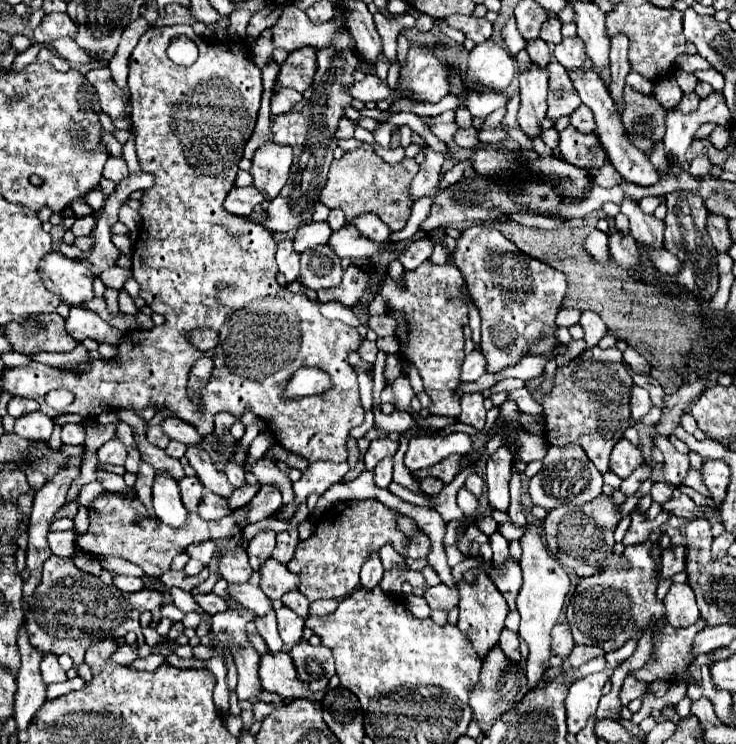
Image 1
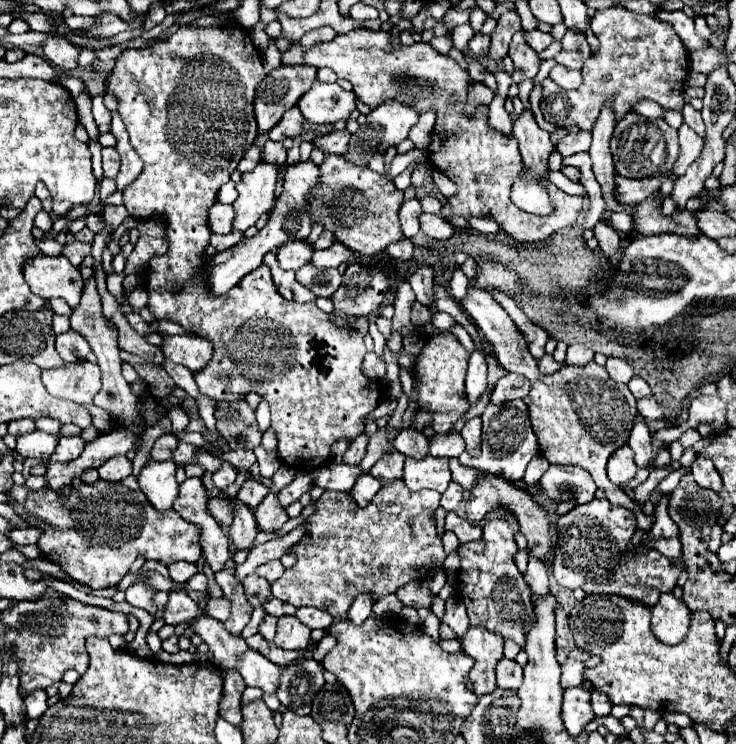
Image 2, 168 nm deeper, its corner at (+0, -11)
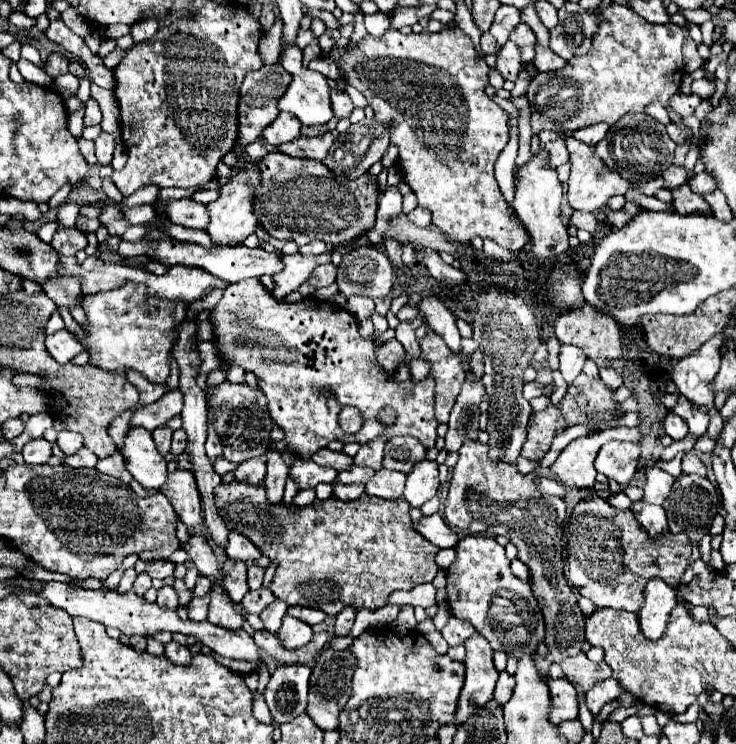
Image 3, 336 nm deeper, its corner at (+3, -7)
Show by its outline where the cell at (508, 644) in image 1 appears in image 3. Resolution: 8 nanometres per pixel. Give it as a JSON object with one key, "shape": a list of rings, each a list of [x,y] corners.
{"shape":[[[501,672],[499,674],[499,680],[497,680],[497,688],[495,688],[495,696],[493,700],[499,704],[499,706],[505,706],[513,694],[513,684],[515,684],[515,678],[507,672]]]}

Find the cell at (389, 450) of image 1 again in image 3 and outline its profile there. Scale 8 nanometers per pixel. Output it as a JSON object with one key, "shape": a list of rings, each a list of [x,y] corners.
{"shape":[[[381,468],[373,476],[373,480],[365,486],[365,494],[377,496],[383,500],[397,500],[397,498],[403,498],[403,486],[405,486],[405,474]]]}

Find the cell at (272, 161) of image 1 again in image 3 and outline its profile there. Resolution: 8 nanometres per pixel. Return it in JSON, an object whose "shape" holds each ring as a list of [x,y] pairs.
{"shape":[[[245,162],[243,170],[225,186],[219,188],[219,198],[207,204],[207,212],[209,212],[209,226],[205,228],[205,232],[209,232],[209,238],[213,244],[217,246],[237,246],[241,244],[247,236],[255,234],[257,230],[257,218],[253,214],[253,188],[257,188],[259,184],[259,170],[255,168],[253,162]]]}

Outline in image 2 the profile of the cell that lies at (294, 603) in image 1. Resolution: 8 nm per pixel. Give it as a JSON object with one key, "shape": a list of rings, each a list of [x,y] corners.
{"shape":[[[270,598],[266,604],[264,604],[264,610],[272,616],[284,616],[284,614],[296,614],[296,608],[292,604],[284,604],[282,600],[278,598]]]}

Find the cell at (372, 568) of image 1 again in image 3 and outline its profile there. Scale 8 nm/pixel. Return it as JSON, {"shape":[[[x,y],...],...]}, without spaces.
{"shape":[[[347,606],[335,620],[335,630],[333,634],[335,636],[349,636],[351,628],[353,628],[353,622],[355,622],[355,610],[353,606]]]}

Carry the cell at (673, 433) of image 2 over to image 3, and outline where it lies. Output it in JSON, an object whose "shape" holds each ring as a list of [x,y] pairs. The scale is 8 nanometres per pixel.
{"shape":[[[611,428],[605,432],[589,434],[583,438],[573,440],[557,458],[557,462],[551,466],[551,474],[571,488],[587,488],[595,484],[595,456],[599,448],[609,440],[629,440],[629,442],[641,442],[641,432],[637,428]]]}

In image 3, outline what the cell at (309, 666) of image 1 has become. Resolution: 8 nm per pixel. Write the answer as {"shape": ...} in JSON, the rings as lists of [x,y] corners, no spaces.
{"shape":[[[279,666],[263,692],[269,712],[277,724],[285,724],[305,712],[311,670],[307,666]]]}

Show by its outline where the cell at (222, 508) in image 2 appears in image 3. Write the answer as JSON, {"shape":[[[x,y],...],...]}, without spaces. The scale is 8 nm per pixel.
{"shape":[[[229,482],[215,488],[215,502],[219,516],[231,532],[247,536],[271,562],[277,564],[275,582],[271,592],[275,598],[287,602],[289,606],[311,606],[323,610],[329,616],[337,616],[345,606],[377,610],[387,604],[387,598],[395,590],[413,590],[419,584],[433,582],[437,574],[435,554],[437,546],[429,544],[411,528],[409,504],[407,500],[381,500],[377,496],[361,494],[353,502],[341,500],[313,500],[307,506],[297,504],[269,504],[265,500],[265,484],[245,484]]]}

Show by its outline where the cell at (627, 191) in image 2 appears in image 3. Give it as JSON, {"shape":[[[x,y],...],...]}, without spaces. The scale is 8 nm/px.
{"shape":[[[563,134],[563,139],[567,142],[569,148],[569,162],[571,162],[571,176],[569,176],[569,206],[573,210],[581,210],[581,212],[599,212],[601,208],[605,208],[607,200],[611,196],[617,194],[625,194],[633,184],[629,184],[627,180],[623,180],[617,172],[607,170],[607,166],[603,164],[603,160],[593,152],[591,146],[571,138],[571,134]]]}

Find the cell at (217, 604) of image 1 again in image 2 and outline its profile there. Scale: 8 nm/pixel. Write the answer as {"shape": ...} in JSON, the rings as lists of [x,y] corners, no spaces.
{"shape":[[[170,592],[170,600],[164,612],[164,620],[166,624],[180,624],[180,622],[188,622],[192,618],[204,616],[206,610],[198,606],[198,602],[194,602],[186,592]]]}

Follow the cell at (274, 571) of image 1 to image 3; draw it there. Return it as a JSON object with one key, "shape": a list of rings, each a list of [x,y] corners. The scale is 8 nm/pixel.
{"shape":[[[235,562],[235,566],[223,576],[221,584],[229,592],[229,596],[233,596],[233,600],[239,602],[249,590],[249,586],[247,586],[247,564]]]}

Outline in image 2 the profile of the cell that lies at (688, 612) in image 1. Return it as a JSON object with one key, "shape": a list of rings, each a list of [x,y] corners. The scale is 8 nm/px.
{"shape":[[[672,592],[662,594],[652,608],[652,632],[664,644],[680,644],[690,628],[690,610]]]}

